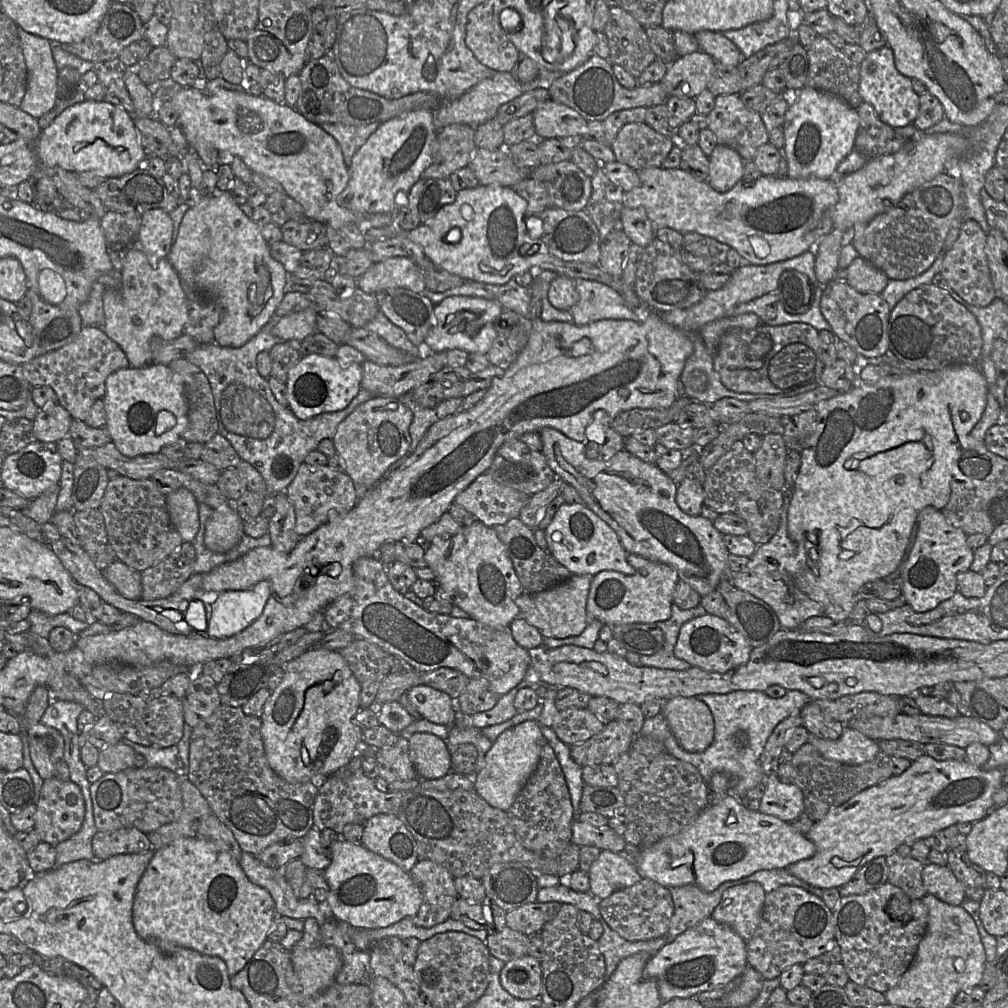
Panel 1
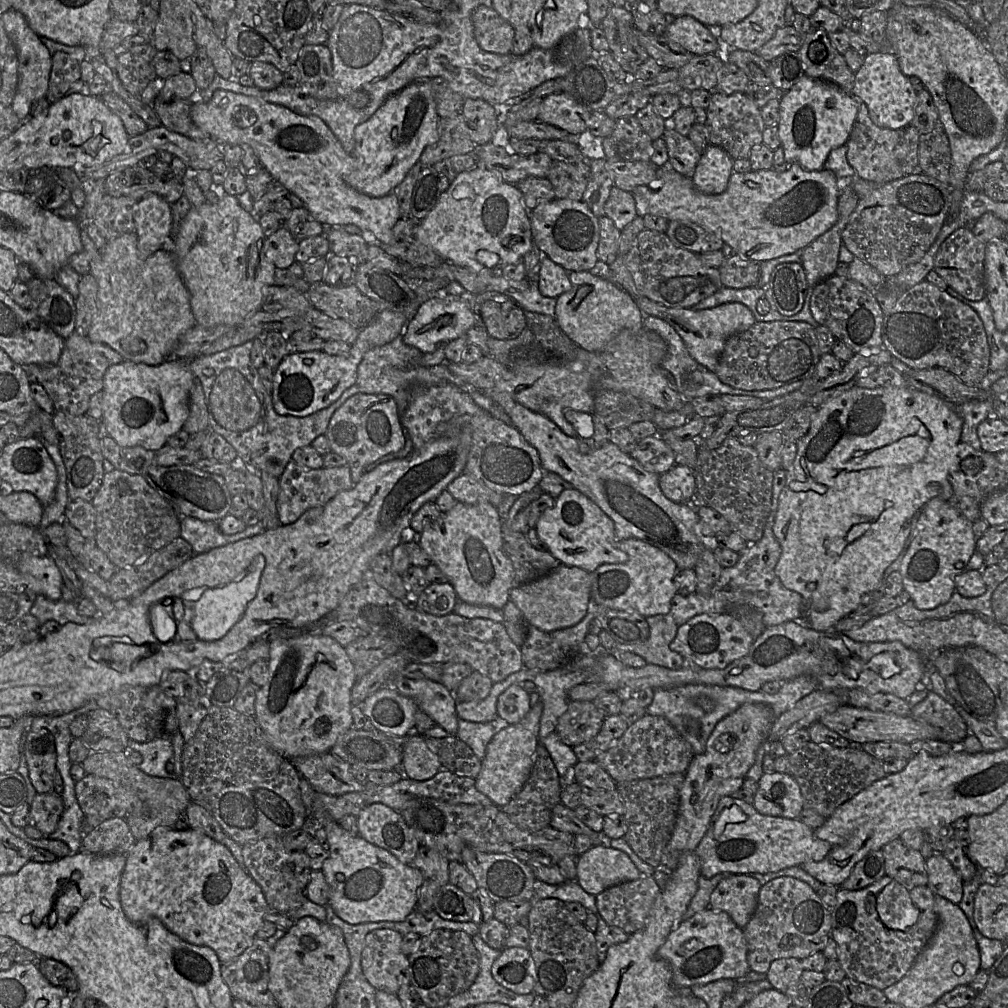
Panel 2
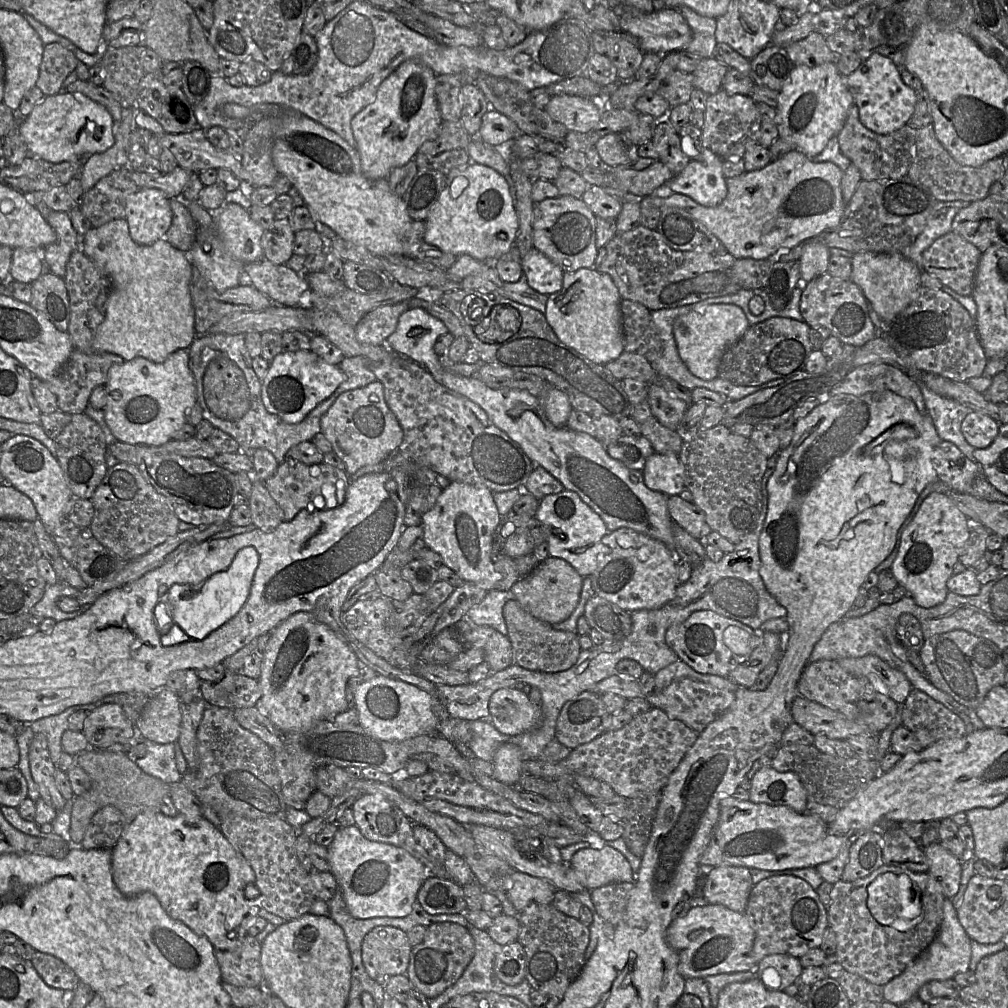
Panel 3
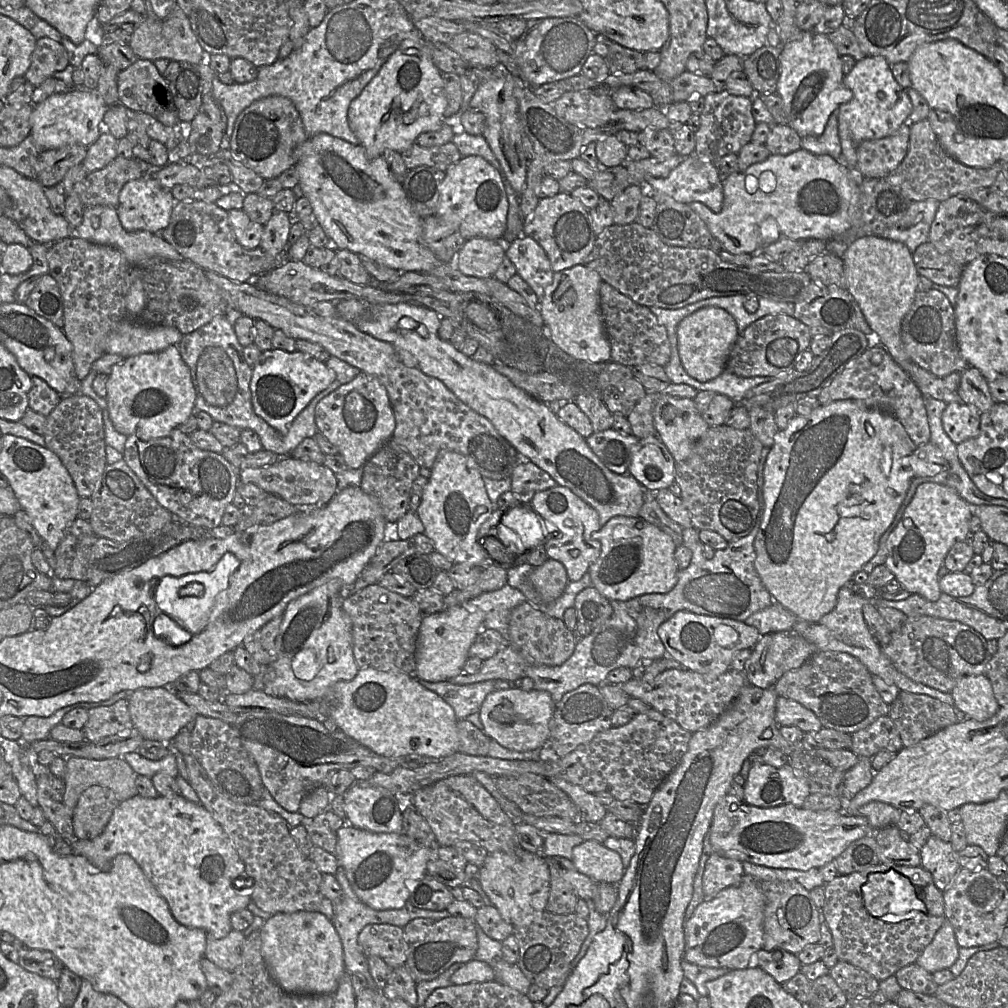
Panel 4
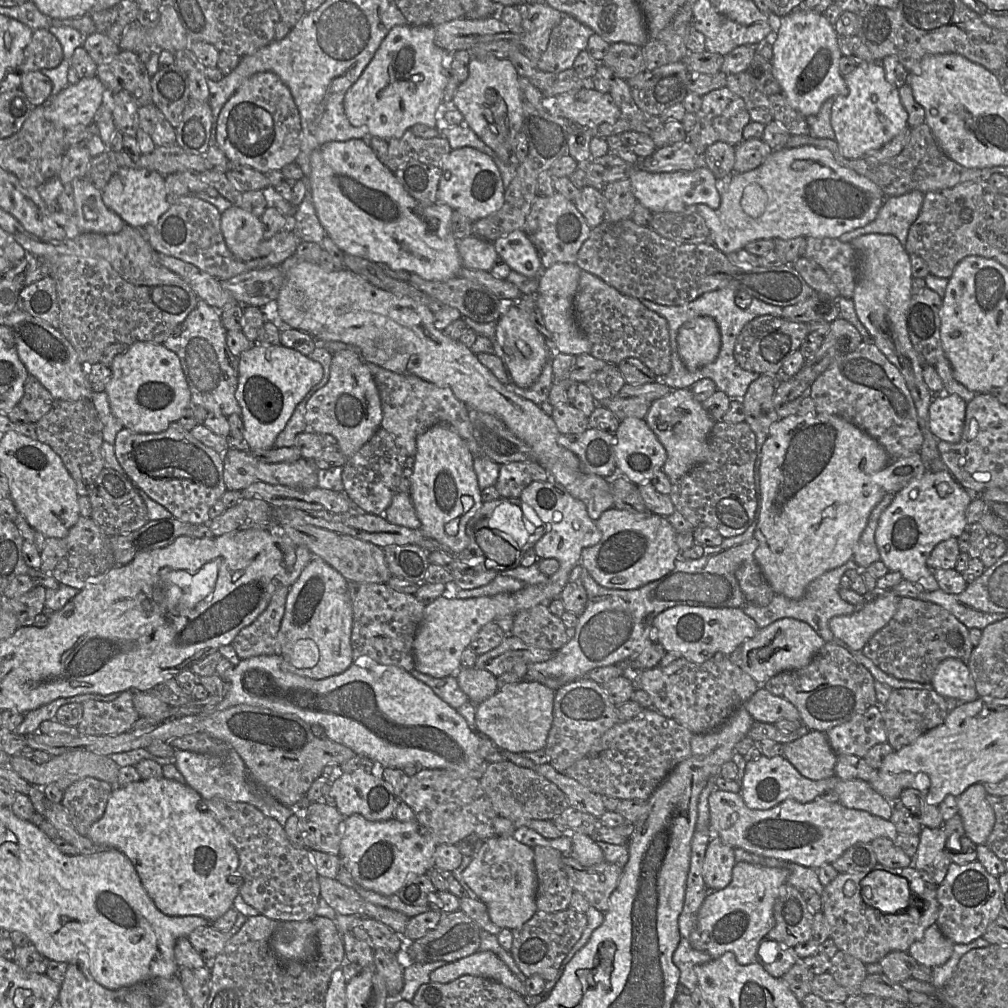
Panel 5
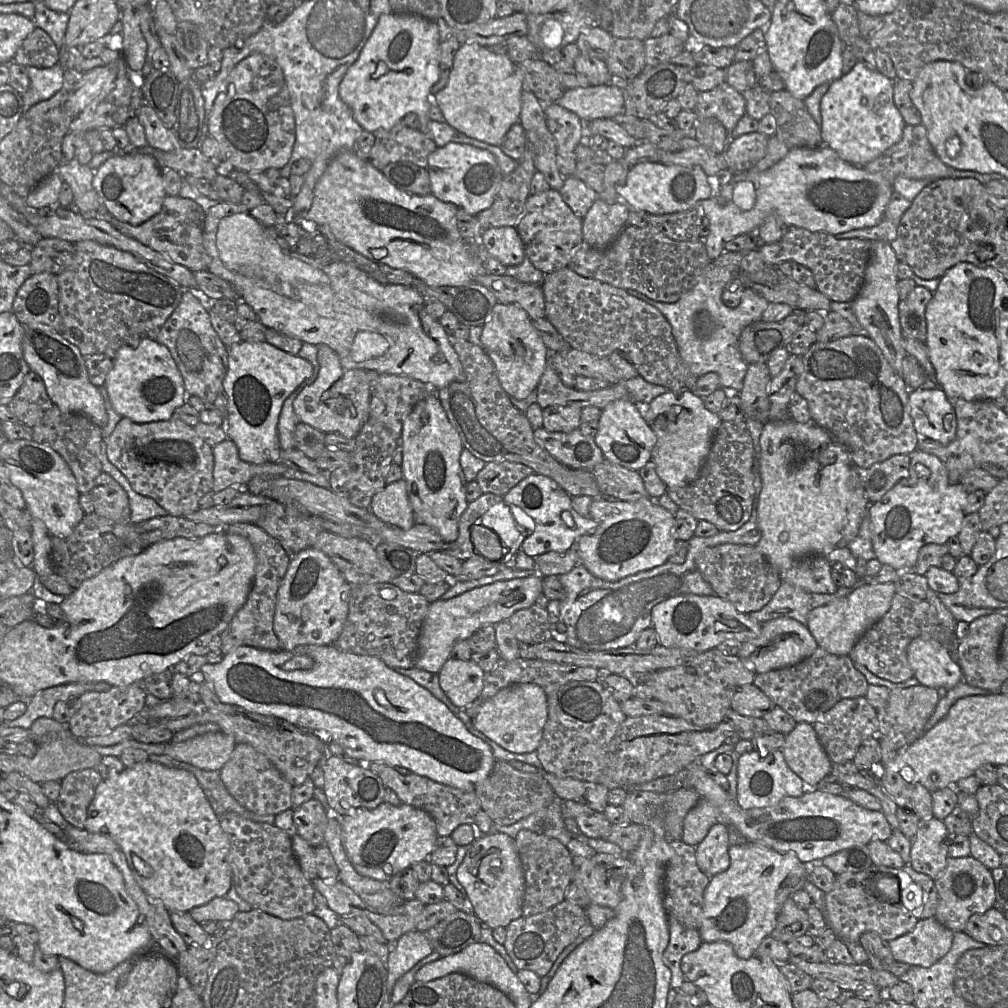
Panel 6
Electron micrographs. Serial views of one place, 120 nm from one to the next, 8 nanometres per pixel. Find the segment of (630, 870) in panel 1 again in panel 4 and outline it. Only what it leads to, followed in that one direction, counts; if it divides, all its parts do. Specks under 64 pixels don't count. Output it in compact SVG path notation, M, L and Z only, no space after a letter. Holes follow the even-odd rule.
M584 840L573 848L577 870L599 883L618 884L625 868L619 853L594 840Z

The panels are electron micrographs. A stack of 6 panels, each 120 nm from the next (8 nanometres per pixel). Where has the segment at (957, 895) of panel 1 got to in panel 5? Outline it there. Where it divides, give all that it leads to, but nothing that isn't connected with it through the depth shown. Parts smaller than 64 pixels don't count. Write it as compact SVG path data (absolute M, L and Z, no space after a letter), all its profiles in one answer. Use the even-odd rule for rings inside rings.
M923 827L919 837L920 842L912 866L925 871L939 885L952 863L950 840L943 828Z

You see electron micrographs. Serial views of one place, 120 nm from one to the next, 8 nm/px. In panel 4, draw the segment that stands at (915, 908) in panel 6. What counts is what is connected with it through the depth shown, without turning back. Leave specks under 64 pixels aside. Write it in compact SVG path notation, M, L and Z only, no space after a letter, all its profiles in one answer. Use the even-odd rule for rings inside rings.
M894 865L893 870L906 876L915 886L926 906L926 913L921 912L921 915L899 922L887 922L870 915L864 906L861 889L870 875L866 871L838 874L824 885L825 901L821 912L832 934L838 959L866 971L879 981L895 975L899 969L909 964L916 963L945 919L943 891L936 887L929 871L922 866L902 865Z

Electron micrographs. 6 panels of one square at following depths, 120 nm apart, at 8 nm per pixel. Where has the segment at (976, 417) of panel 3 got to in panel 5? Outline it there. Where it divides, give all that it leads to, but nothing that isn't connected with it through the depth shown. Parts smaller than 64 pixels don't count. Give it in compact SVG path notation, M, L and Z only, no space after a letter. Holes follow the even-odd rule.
M934 394L929 407L929 428L937 439L958 443L962 438L967 402L957 394Z

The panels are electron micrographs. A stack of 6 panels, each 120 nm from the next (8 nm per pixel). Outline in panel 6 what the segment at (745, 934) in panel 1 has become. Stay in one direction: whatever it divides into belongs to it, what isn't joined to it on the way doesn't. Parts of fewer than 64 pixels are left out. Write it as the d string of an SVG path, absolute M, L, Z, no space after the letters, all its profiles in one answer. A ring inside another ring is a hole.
M721 821L714 824L706 837L695 846L697 865L710 879L729 868L729 847L729 827Z

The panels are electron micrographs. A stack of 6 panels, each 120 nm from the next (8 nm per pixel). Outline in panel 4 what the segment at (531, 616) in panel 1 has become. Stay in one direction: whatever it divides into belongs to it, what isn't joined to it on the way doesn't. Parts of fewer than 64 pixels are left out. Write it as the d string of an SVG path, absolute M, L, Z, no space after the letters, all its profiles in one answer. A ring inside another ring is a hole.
M548 558L540 566L533 568L529 582L544 602L552 602L563 594L569 579L564 565Z

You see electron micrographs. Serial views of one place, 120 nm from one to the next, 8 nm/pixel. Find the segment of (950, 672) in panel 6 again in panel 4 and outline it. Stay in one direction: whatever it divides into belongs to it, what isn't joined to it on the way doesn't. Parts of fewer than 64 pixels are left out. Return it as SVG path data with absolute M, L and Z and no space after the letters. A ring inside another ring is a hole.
M985 675L960 678L950 693L954 700L953 706L968 719L985 721L1000 709L991 682Z

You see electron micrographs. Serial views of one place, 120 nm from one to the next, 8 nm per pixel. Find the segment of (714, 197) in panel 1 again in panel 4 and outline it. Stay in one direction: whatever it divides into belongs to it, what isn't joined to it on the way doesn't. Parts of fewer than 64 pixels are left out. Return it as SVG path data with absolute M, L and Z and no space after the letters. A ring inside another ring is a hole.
M803 148L787 155L770 154L766 160L750 165L745 171L730 174L723 181L723 193L723 207L720 212L714 212L705 204L697 201L691 202L689 205L705 222L713 237L720 240L724 249L733 254L749 253L751 255L762 252L764 246L780 239L818 239L828 241L833 238L840 238L853 225L860 199L859 176L857 176L856 170L850 170L844 161L839 162L830 155L814 154Z

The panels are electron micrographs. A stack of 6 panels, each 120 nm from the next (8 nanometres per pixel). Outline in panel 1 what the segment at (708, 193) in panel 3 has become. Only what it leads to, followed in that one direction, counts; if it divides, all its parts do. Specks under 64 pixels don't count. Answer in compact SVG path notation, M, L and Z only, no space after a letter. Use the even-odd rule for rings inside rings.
M716 145L709 156L707 182L716 191L723 193L743 179L744 160L732 148Z

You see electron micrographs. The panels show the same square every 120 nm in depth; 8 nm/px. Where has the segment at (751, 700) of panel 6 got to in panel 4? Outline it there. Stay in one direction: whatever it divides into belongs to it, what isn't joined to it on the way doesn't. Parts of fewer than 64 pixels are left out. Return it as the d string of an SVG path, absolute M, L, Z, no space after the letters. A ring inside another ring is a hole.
M778 696L775 720L782 726L795 726L806 733L815 733L823 728L818 717L800 703Z

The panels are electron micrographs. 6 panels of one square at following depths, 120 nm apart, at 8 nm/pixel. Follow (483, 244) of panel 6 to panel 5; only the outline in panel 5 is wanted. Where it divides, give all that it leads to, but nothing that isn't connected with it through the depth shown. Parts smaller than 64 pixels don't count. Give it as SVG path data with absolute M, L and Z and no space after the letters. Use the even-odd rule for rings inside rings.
M515 230L493 242L497 254L508 266L522 275L539 278L545 270L539 254L522 230Z

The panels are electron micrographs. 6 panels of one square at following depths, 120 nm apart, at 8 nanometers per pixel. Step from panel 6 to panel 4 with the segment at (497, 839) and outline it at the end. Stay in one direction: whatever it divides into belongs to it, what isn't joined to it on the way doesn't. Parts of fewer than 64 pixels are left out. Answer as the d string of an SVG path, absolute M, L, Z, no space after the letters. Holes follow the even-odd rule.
M522 847L517 848L514 854L489 853L479 868L478 881L502 918L514 927L529 925L545 911L550 894L550 870L542 854Z

